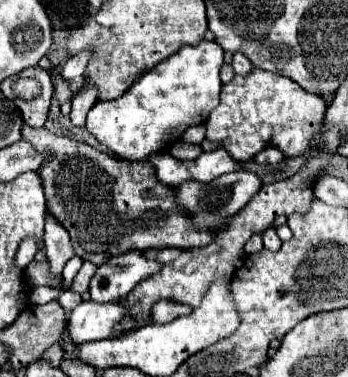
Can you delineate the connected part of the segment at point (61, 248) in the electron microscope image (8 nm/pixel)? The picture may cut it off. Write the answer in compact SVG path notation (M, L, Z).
M45 215L45 253L51 265L51 273L53 275L61 275L63 265L75 255L71 241L69 241L69 233L65 231L65 227L61 223L57 223L57 219L53 219L53 215Z

